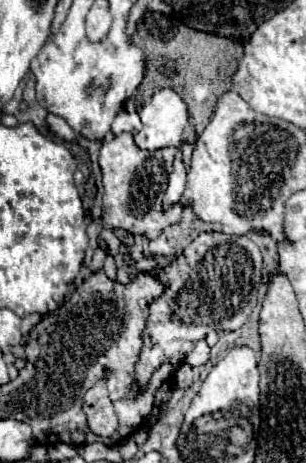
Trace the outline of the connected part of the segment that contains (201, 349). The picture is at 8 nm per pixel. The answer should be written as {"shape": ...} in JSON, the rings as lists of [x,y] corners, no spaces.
{"shape":[[[202,340],[202,342],[198,342],[198,346],[190,352],[190,356],[186,358],[186,364],[190,364],[190,366],[202,366],[202,364],[206,364],[208,362],[208,358],[210,358],[210,354],[208,354],[208,344]]]}

